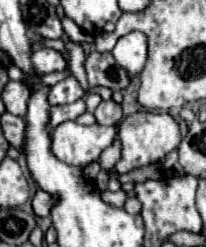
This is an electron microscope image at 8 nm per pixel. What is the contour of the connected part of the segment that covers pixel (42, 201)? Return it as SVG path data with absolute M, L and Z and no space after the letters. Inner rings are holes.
M37 189L35 197L33 197L33 211L35 211L35 215L47 217L49 211L51 211L51 205L53 205L53 203L51 203L51 197L49 197L45 191Z

